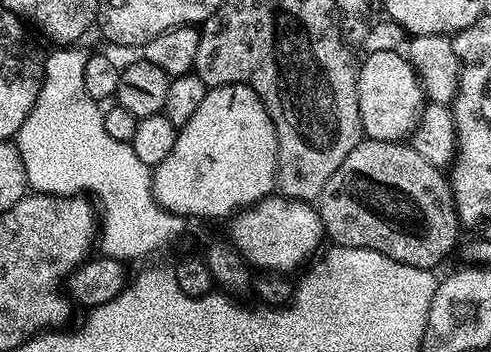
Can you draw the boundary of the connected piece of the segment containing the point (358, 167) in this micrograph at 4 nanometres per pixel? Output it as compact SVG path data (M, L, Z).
M362 139L354 147L354 151L350 151L350 155L346 155L346 159L342 159L342 167L338 167L338 171L334 171L334 175L330 175L330 179L322 187L318 198L318 212L320 221L324 224L325 234L329 238L333 237L337 246L345 249L373 249L382 255L386 255L390 259L394 259L398 263L406 263L410 267L418 267L419 269L437 268L436 264L440 261L440 256L447 249L452 249L456 245L456 236L462 232L462 226L459 217L456 215L456 207L452 204L452 194L450 192L449 182L446 180L439 168L430 163L426 163L426 159L422 155L418 155L418 151L414 151L411 144L401 143L400 141L373 141L371 139Z

